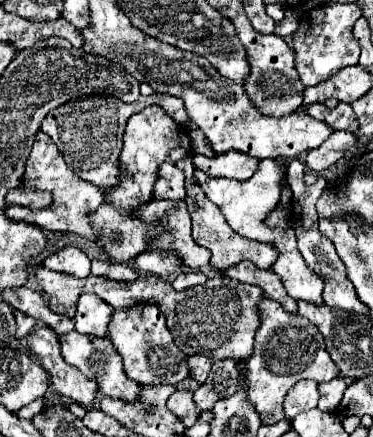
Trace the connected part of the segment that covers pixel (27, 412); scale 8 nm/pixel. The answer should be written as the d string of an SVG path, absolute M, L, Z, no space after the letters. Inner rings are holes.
M40 398L40 400L34 400L32 404L28 404L28 406L24 406L22 410L18 410L16 416L18 416L18 418L28 418L28 420L30 420L36 412L40 412L42 406L44 406L44 400L42 400L42 398Z

